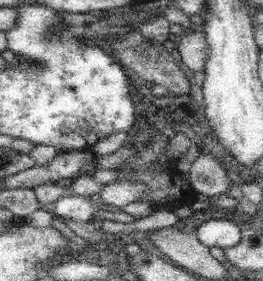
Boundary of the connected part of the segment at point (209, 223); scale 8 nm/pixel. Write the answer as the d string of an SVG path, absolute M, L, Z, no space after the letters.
M214 219L203 221L199 227L195 229L198 240L210 247L233 247L235 243L239 243L241 234L239 234L239 227L235 225L234 220Z

